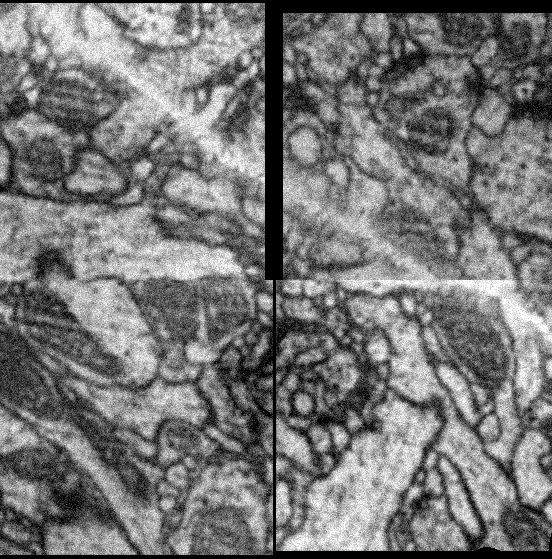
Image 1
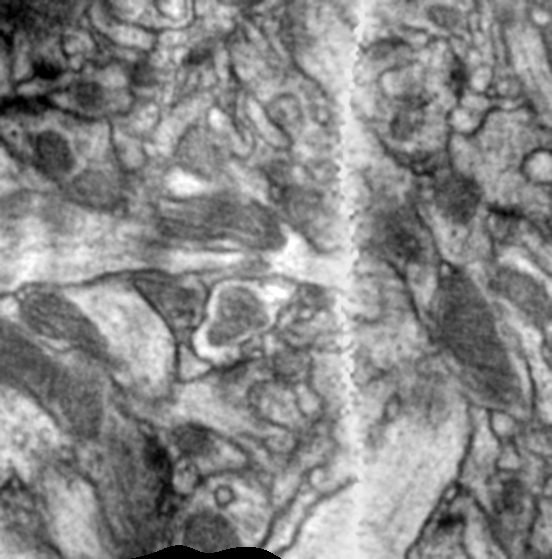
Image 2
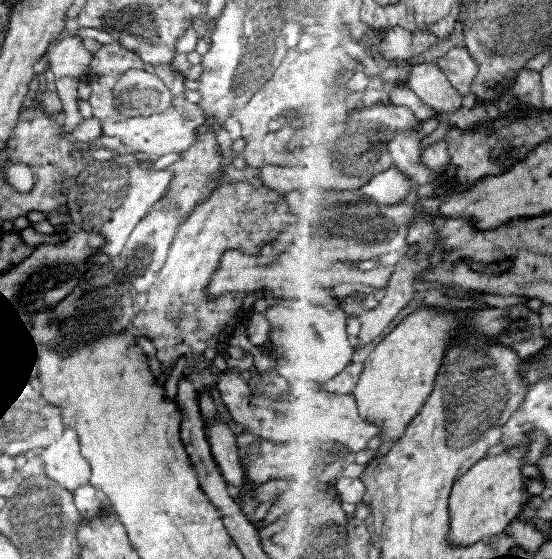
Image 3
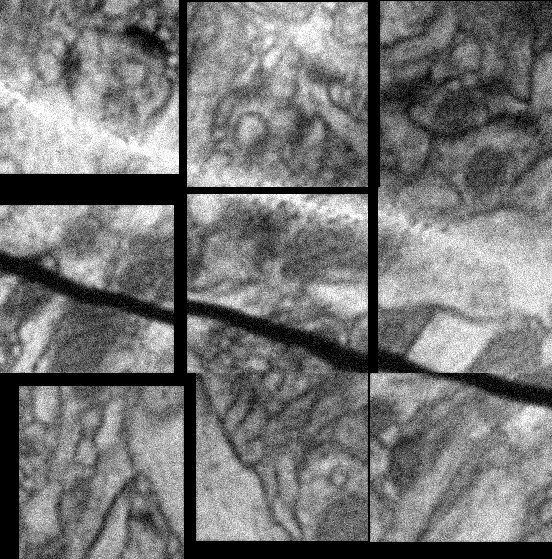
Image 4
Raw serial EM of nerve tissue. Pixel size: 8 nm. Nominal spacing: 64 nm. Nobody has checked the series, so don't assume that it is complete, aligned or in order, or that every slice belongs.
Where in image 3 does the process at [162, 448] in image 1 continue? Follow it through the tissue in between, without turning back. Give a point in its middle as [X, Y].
[317, 465]

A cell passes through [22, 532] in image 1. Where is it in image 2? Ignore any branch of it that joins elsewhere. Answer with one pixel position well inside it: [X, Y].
[20, 518]

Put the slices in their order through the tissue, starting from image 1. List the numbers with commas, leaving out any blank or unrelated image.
1, 4, 2, 3

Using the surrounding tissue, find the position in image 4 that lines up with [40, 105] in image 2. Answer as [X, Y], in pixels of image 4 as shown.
[501, 122]

